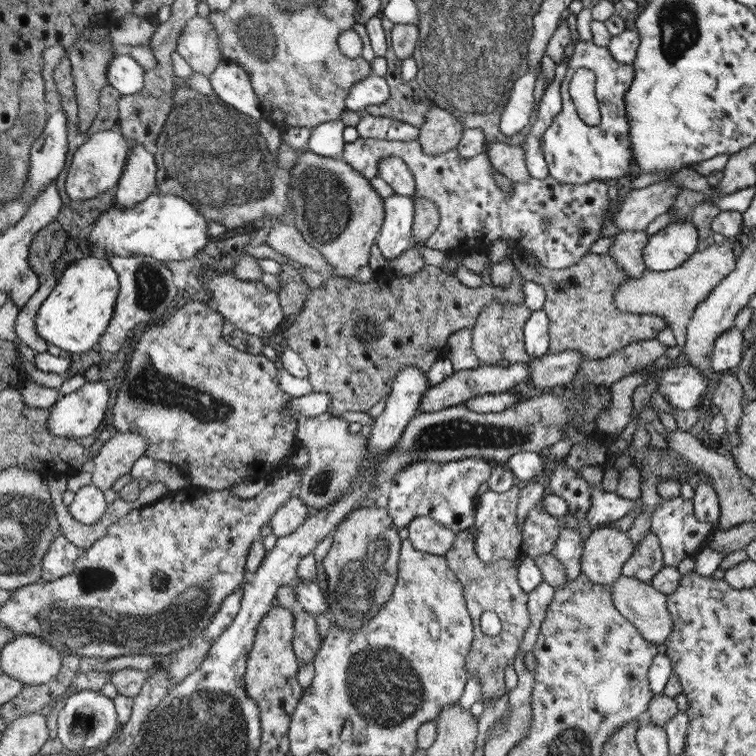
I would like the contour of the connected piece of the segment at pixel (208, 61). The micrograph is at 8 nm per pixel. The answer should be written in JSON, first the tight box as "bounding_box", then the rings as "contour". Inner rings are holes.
{"bounding_box":[177,16,223,78],"contour":[[[195,16],[177,38],[177,52],[189,62],[193,74],[209,78],[223,58],[219,32],[209,16]]]}

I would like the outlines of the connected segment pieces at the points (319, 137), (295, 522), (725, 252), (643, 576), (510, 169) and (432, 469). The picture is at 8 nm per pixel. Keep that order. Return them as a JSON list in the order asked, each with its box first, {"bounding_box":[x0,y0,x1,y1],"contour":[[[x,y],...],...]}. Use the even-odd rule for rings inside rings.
[{"bounding_box":[307,120,345,158],"contour":[[[331,120],[309,128],[311,136],[307,140],[307,150],[317,156],[339,158],[343,150],[343,128],[345,124],[341,120]]]},{"bounding_box":[269,496,317,538],"contour":[[[293,496],[283,506],[277,508],[277,514],[273,514],[273,522],[269,522],[269,526],[273,528],[273,534],[277,538],[283,538],[299,530],[315,512],[317,510],[309,508],[303,498]]]},{"bounding_box":[615,238,735,348],"contour":[[[717,238],[711,246],[701,252],[695,252],[687,262],[669,272],[651,272],[643,278],[631,280],[615,294],[615,306],[621,312],[637,312],[637,314],[657,314],[663,316],[673,330],[677,348],[683,348],[687,342],[687,326],[695,308],[709,296],[709,292],[725,282],[735,268],[735,254],[731,250],[729,238]]]},{"bounding_box":[623,534,663,584],"contour":[[[647,534],[641,540],[641,544],[637,546],[637,550],[633,552],[633,556],[625,562],[623,576],[649,584],[653,580],[653,576],[657,576],[661,572],[661,568],[663,568],[661,546],[659,546],[655,534]]]},{"bounding_box":[487,134,527,182],"contour":[[[497,134],[495,140],[487,144],[487,154],[489,154],[489,164],[507,180],[521,182],[527,178],[527,168],[523,162],[521,146],[507,144],[505,138]]]},{"bounding_box":[387,458,489,532],"contour":[[[463,458],[455,462],[415,462],[413,466],[403,468],[389,486],[387,492],[387,512],[395,528],[407,528],[417,518],[433,518],[441,526],[457,532],[467,532],[473,524],[473,508],[477,488],[483,480],[489,480],[489,466],[479,458]]]}]

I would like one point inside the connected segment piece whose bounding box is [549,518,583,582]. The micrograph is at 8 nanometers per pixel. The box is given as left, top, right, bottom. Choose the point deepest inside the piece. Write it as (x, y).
(568, 547)

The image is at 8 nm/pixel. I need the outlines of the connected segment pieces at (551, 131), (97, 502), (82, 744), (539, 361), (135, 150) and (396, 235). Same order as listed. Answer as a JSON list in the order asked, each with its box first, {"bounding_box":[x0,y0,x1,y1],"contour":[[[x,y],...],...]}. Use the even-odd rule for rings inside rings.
[{"bounding_box":[541,40,641,186],"contour":[[[593,40],[577,42],[573,48],[573,56],[569,58],[565,76],[561,80],[561,112],[555,116],[553,124],[541,136],[543,158],[553,180],[561,184],[581,186],[589,182],[609,182],[623,178],[637,178],[641,164],[637,162],[637,150],[631,136],[631,124],[627,118],[627,102],[625,94],[635,80],[635,70],[627,62],[617,62],[609,48],[595,46]],[[579,68],[589,68],[595,74],[595,96],[599,102],[601,122],[597,126],[587,126],[581,118],[577,118],[575,106],[567,92],[569,80]]]},{"bounding_box":[67,484,107,526],"contour":[[[91,484],[91,486],[79,488],[75,492],[73,502],[67,508],[69,508],[69,514],[75,522],[91,526],[103,516],[107,504],[103,500],[103,492]]]},{"bounding_box":[57,690,117,750],"contour":[[[83,690],[61,698],[59,716],[57,716],[57,738],[63,744],[63,748],[69,748],[69,750],[95,748],[97,744],[107,742],[113,736],[115,728],[117,728],[117,720],[113,712],[113,702],[101,696],[101,692]]]},{"bounding_box":[529,350,585,392],"contour":[[[565,350],[559,354],[533,358],[529,360],[529,386],[543,388],[545,392],[555,392],[573,382],[573,376],[577,376],[583,362],[585,354],[577,350]]]},{"bounding_box":[115,144,157,210],"contour":[[[139,144],[131,148],[123,174],[117,182],[115,200],[121,210],[137,210],[137,204],[145,202],[157,192],[157,164],[155,158]]]},{"bounding_box":[377,196,445,266],"contour":[[[389,196],[385,200],[385,224],[377,236],[377,248],[389,258],[401,256],[405,250],[419,250],[425,266],[441,266],[445,254],[431,250],[413,234],[415,226],[415,204],[407,196]]]}]

